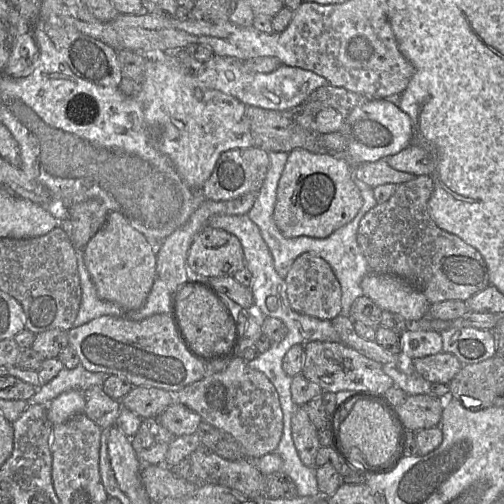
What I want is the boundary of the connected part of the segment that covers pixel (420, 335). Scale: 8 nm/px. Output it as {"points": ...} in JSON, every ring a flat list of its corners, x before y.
{"points":[[409,331,401,333,399,356,413,360,442,352,443,340,436,331]]}

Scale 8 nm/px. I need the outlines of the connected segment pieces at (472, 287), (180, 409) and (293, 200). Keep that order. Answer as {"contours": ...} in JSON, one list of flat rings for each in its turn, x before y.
{"contours":[[[416,176,411,181,399,184,387,202,377,204,365,214,358,229,358,245,372,272,394,275,408,281,431,304,446,300,466,301,490,285,488,268,484,258,474,247,435,224,428,210,433,190,434,183,430,176]],[[177,401,155,419,175,437,195,434,203,421,197,413]],[[294,149,281,175,277,201,274,209,274,221,281,233,288,237,311,237,325,239,334,231,351,222,363,206,363,198,353,180,354,170,344,158,337,158,329,152,310,152]]]}

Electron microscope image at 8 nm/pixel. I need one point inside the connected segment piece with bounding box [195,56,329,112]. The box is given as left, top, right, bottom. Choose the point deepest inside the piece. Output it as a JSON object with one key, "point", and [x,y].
{"point":[286,87]}

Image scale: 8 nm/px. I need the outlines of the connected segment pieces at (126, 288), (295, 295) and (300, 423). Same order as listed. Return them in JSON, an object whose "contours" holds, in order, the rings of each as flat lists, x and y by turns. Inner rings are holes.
{"contours":[[[110,211,100,230,83,249,84,263,101,300,113,302,124,310,138,310,146,302,157,277,156,247,120,212]],[[302,254,293,263,286,283,289,303,296,312,321,320,333,320,342,309,342,290,331,266,316,254]],[[296,407,291,419,292,438,302,463,315,467,319,448,318,430,311,422,303,407]]]}

